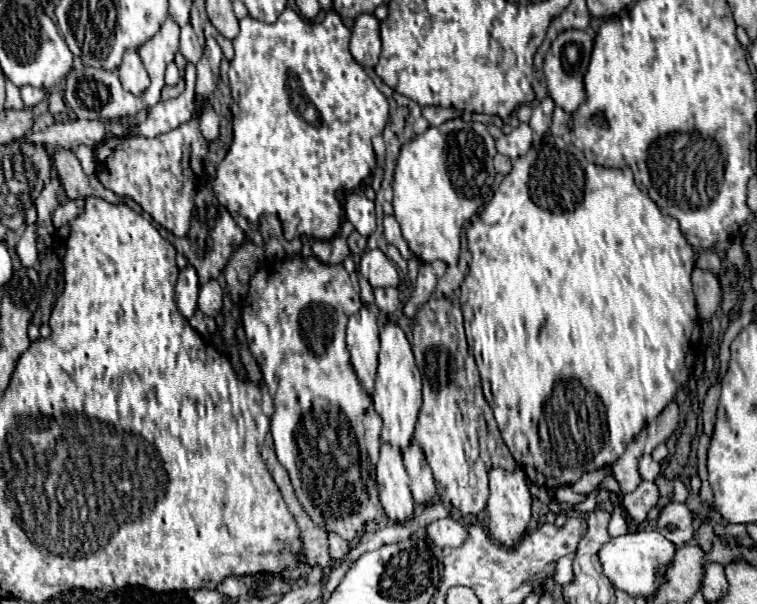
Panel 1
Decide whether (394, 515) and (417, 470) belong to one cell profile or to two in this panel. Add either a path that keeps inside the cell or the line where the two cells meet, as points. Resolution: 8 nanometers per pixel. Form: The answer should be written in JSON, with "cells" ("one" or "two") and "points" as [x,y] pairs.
{"cells":"two","points":[[402,452],[403,465],[409,476],[409,487],[415,505]]}

